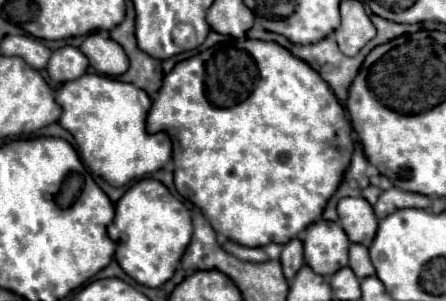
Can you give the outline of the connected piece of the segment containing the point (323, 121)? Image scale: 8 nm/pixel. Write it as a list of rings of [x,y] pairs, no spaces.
[[[246,38],[244,42],[236,40],[236,42],[230,42],[230,44],[224,44],[224,46],[208,48],[204,52],[198,52],[192,58],[178,62],[172,68],[172,72],[166,74],[164,84],[158,92],[158,98],[148,112],[146,124],[148,124],[150,132],[166,132],[168,138],[172,140],[172,146],[174,146],[174,154],[172,154],[174,184],[176,184],[178,194],[184,196],[186,200],[190,200],[194,206],[198,206],[204,212],[210,226],[218,234],[222,234],[222,236],[226,236],[232,242],[238,242],[242,246],[250,246],[250,248],[266,246],[270,242],[286,244],[288,240],[296,238],[296,234],[302,232],[306,226],[310,226],[314,220],[320,220],[328,198],[336,192],[338,184],[342,181],[342,176],[344,176],[344,172],[350,164],[352,148],[354,148],[352,126],[346,118],[346,112],[338,104],[330,86],[320,78],[320,74],[316,70],[312,70],[310,64],[296,58],[286,48],[282,48],[280,44],[264,42],[264,40],[250,40],[250,38]]]

